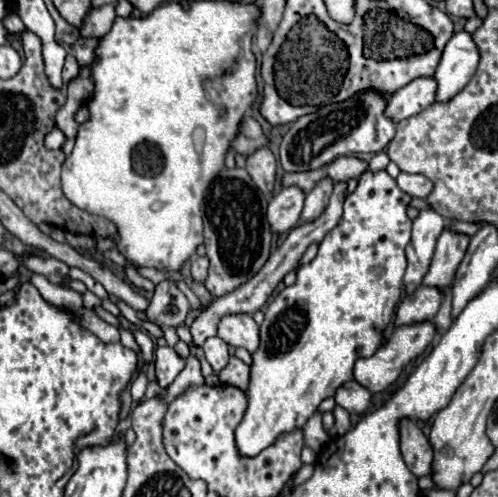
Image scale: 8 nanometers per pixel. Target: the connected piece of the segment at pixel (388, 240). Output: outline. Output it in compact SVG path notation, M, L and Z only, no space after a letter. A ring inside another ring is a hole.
M386 169L364 171L358 177L354 193L346 195L344 215L320 243L318 255L296 269L296 283L284 287L266 307L264 323L260 325L260 347L252 355L252 375L248 409L236 429L238 451L246 457L258 455L272 445L280 433L300 429L318 409L320 401L332 397L340 385L352 379L358 357L370 357L382 343L382 333L396 313L402 293L402 275L406 269L406 245L410 241L412 221L406 215L412 197L398 189Z

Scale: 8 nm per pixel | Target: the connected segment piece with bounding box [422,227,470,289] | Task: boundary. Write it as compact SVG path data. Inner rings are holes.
M444 227L444 231L438 237L438 243L436 243L432 265L422 283L430 285L430 287L446 289L452 283L454 273L464 259L468 243L470 243L468 235L456 233L450 227Z

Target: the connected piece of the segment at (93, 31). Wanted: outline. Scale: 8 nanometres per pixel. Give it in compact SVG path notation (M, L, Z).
M102 5L94 11L88 11L82 21L82 35L84 37L103 37L110 31L116 17L115 5Z

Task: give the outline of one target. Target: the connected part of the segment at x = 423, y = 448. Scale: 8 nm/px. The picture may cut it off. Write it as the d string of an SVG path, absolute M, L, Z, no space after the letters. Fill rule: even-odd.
M412 419L400 421L400 453L416 477L432 473L432 447Z

